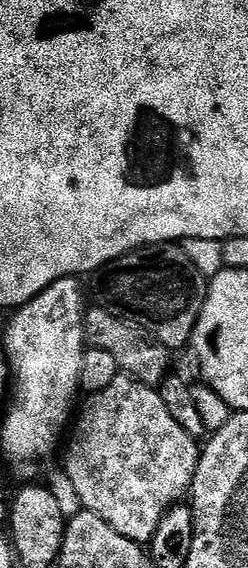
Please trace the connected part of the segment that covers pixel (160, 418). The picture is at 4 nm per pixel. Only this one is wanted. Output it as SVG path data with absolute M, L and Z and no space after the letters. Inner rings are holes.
M122 373L110 381L106 389L89 394L87 398L88 404L79 408L78 418L70 431L72 440L64 455L68 483L80 498L79 506L83 510L98 513L98 517L114 525L122 537L130 537L130 541L141 545L151 544L164 515L191 492L201 448L170 415L159 390L140 383L131 375Z

